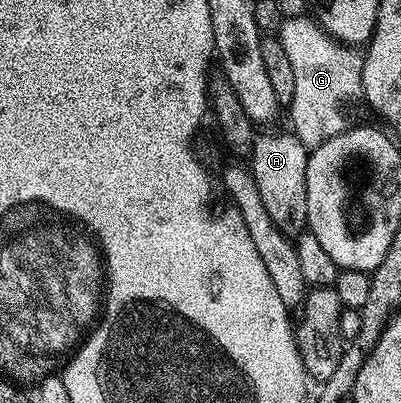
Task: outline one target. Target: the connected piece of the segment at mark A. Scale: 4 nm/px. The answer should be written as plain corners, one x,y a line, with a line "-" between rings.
291,131
264,132
252,141
250,167
254,182
258,182
258,194
262,198
270,218
287,236
293,238
305,231
308,223
306,206
306,166
310,152

